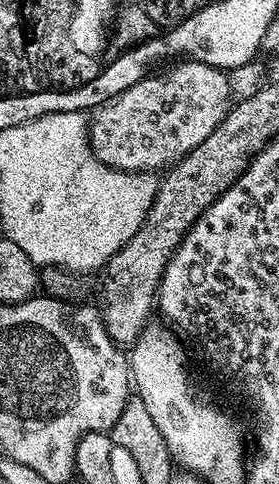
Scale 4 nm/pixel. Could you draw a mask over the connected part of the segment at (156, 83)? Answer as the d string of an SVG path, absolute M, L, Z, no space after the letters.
M179 61L176 67L168 69L164 75L148 74L141 81L137 81L129 89L125 89L110 103L103 104L90 116L89 119L89 138L91 140L91 152L98 157L107 167L116 167L118 171L134 171L136 173L155 173L158 167L162 169L170 168L179 162L184 155L188 155L197 145L201 145L201 141L205 141L205 137L209 137L209 133L213 133L213 129L217 129L217 125L227 115L229 110L229 102L227 103L227 87L229 91L229 79L227 79L222 70L217 67L210 67L204 63L193 63L190 61Z

